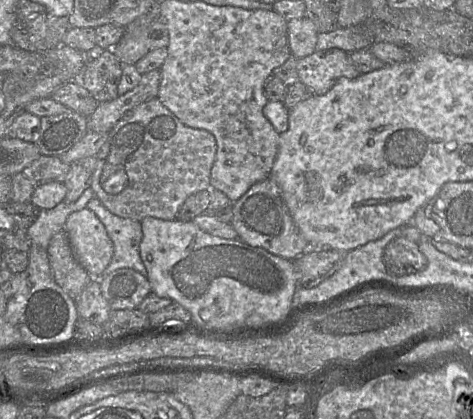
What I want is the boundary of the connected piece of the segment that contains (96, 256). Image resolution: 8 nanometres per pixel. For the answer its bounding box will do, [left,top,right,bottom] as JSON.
[64,208,113,279]

